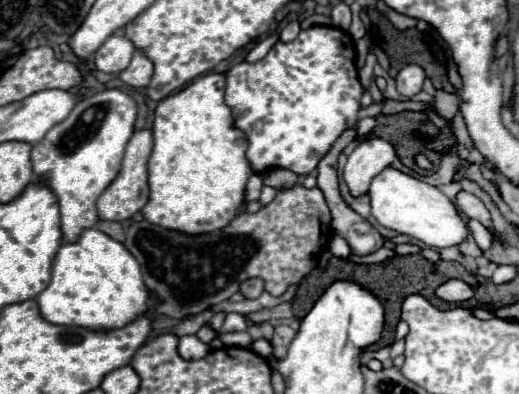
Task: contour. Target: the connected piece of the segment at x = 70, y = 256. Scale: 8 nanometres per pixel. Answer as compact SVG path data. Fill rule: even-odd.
M85 229L77 243L61 245L53 277L37 297L41 315L55 325L77 325L87 329L115 329L135 321L147 311L147 287L139 263L123 243L99 229Z

